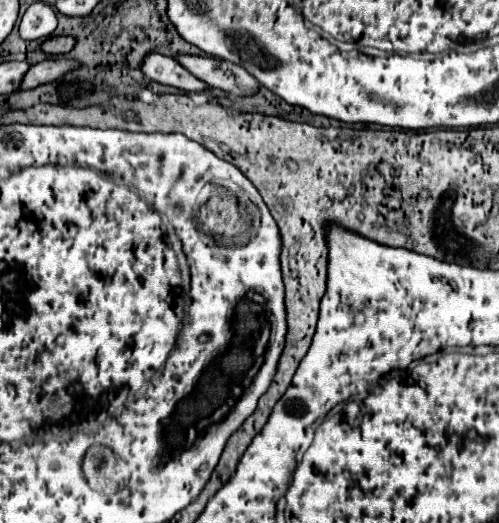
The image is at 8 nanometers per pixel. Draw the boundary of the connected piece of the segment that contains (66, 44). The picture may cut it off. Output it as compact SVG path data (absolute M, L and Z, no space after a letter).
M50 36L42 42L40 50L44 54L64 54L64 52L70 52L72 46L74 46L72 36Z

